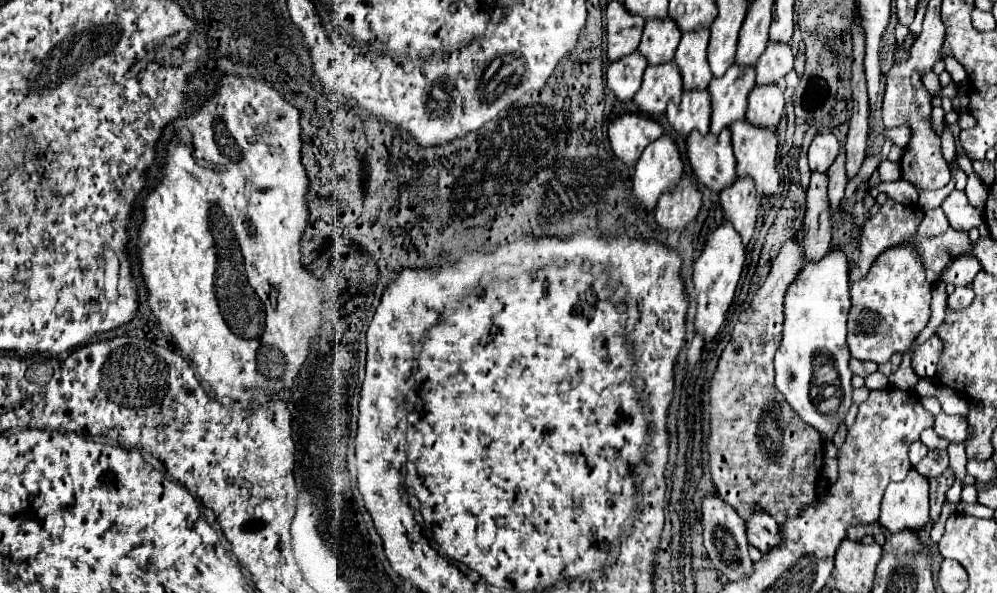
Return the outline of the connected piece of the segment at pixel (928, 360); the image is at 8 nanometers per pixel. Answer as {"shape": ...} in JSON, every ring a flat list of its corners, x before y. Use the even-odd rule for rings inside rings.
{"shape":[[934,336,926,340,914,354,912,354,912,368,920,378,934,378,936,374,936,364,942,354,942,338]]}

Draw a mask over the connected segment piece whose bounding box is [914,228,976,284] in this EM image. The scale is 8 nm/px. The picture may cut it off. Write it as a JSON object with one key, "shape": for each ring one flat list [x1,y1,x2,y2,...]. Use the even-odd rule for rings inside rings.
{"shape":[[948,228,946,234,938,236,938,238,916,238,914,242,918,246,918,252,922,252,924,262,926,262,926,278,930,284,940,280,940,274,944,272,944,268,960,256,974,256,974,242,970,240,966,230,954,230]]}

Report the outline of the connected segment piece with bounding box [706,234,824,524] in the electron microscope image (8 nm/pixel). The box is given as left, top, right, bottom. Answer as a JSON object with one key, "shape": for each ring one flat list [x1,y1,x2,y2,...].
{"shape":[[794,236,786,242,780,254,772,262,772,270,762,284,762,288,754,294,750,306,740,314,738,324,732,330,732,338,724,348,718,366,712,374,710,382,710,436,708,436,708,452,710,452,710,470,716,492,722,500,736,508,736,512,746,520,754,506,762,506,768,510,778,524,786,518,798,514,798,510,812,500,816,500,816,482,820,478,822,462,824,462,824,438,822,434,804,422,794,410,790,410,788,402,778,394,774,386,774,352,782,340,782,322,784,322,784,292,788,284,796,278,802,268,804,254,800,246,800,236]]}

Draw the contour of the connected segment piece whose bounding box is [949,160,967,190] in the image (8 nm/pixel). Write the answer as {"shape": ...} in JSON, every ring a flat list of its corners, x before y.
{"shape":[[953,160,949,164,951,170,951,179,956,183,955,188,958,190,964,190,967,183,967,175,956,165]]}

